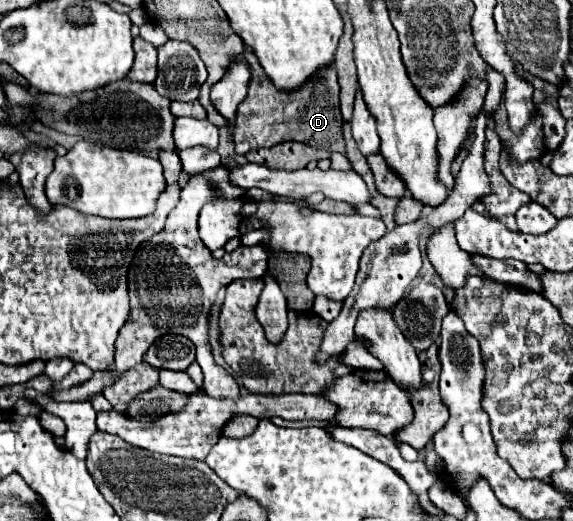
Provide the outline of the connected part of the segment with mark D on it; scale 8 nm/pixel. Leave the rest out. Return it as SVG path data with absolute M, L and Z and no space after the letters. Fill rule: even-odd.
M245 54L245 60L251 68L251 82L247 98L239 104L237 124L235 124L235 152L245 154L251 148L265 148L271 144L281 144L289 140L297 140L309 144L313 148L325 148L329 152L345 154L345 144L341 136L341 110L339 110L339 84L335 66L329 66L317 80L309 80L301 92L293 92L293 96L281 96L265 72L261 72L257 58L253 54ZM305 104L305 106L303 106Z

